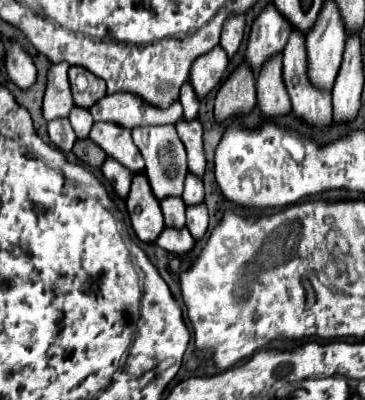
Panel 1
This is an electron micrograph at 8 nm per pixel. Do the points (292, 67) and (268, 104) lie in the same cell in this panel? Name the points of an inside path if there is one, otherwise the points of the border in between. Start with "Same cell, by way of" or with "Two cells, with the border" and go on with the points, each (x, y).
Two cells, with the border (282, 52), (283, 80), (285, 86), (287, 87), (288, 95), (291, 99), (292, 112)

